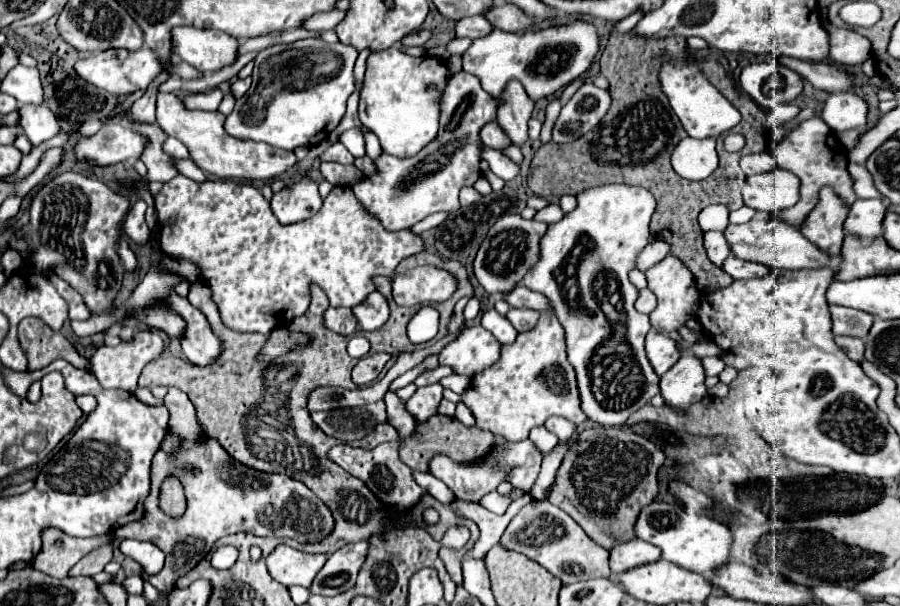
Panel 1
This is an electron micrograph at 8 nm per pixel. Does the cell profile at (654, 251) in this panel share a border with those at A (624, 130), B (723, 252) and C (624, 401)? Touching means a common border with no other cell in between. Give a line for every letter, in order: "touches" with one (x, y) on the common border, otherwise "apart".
A: touches (664, 242)
B: apart
C: touches (639, 253)

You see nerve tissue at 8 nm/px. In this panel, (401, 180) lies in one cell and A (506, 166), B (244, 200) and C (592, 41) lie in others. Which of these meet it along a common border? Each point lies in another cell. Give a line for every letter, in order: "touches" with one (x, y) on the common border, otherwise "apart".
A: touches (479, 150)
B: touches (373, 215)
C: touches (481, 85)

